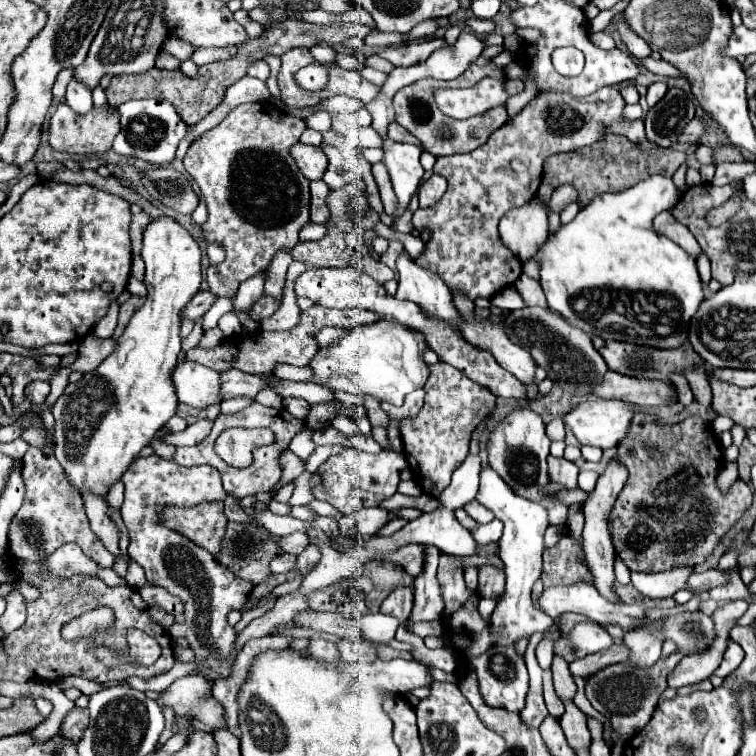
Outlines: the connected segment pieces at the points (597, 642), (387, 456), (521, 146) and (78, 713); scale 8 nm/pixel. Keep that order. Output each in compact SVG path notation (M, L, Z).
M585 621L577 623L571 633L561 635L561 639L555 643L555 653L565 657L567 663L581 659L589 653L595 653L599 649L607 649L613 645L613 637L597 623Z
M345 447L341 453L331 455L317 471L327 471L327 503L339 513L349 515L363 507L377 507L385 497L391 497L399 485L399 471L405 467L407 461L399 453L365 453L355 447Z
M603 87L595 91L595 95L589 95L583 99L563 95L563 91L551 91L551 95L537 95L533 101L529 101L515 117L511 117L503 127L491 133L487 143L481 145L479 149L471 153L463 153L463 155L439 157L433 171L447 179L449 189L433 207L417 209L413 213L413 227L417 231L431 231L431 239L425 243L425 251L415 261L421 267L435 271L443 279L443 283L447 283L451 291L459 291L467 295L471 301L475 301L477 297L493 297L495 293L513 285L519 279L523 265L507 247L503 247L497 225L499 225L499 219L511 207L521 207L523 203L531 201L537 195L537 189L541 185L543 161L549 155L581 149L585 145L595 143L597 139L603 139L607 133L625 135L633 143L637 143L641 149L657 149L657 145L645 139L645 127L641 119L623 121L621 117L623 107L625 107L625 101L615 87Z
M75 707L73 711L69 711L65 715L65 719L61 723L61 729L59 729L59 737L75 743L75 741L81 739L87 725L89 725L89 711Z

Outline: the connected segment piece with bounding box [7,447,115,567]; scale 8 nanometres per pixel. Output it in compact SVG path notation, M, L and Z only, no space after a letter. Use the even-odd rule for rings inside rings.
M29 447L23 461L23 481L25 499L8 533L7 554L13 562L39 561L63 543L77 543L83 553L95 559L101 567L109 567L115 563L115 557L91 531L83 501L79 499L79 495L71 495L71 483L67 483L67 475L63 475L63 467L59 467L53 455L45 455L41 449Z

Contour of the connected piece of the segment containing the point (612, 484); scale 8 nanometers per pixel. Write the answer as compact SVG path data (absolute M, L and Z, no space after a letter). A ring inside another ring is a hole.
M615 459L609 461L605 473L599 477L597 481L597 487L589 493L587 501L585 501L585 529L583 529L583 551L585 551L585 557L587 557L587 565L589 565L589 571L593 575L593 583L597 587L597 591L605 597L605 599L611 599L611 603L619 603L619 597L615 595L613 591L613 583L615 583L615 575L613 575L613 559L615 559L615 549L613 549L613 543L611 543L611 533L609 533L609 513L611 513L611 507L617 499L617 493L623 489L627 481L627 469L617 463Z

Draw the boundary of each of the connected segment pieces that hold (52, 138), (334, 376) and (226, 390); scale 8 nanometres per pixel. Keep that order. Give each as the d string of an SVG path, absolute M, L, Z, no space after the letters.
M59 103L49 125L49 143L57 151L67 151L77 155L97 155L111 149L111 143L117 137L117 133L119 133L117 107L111 107L111 105L107 105L105 109L93 107L87 115L75 115L75 111L67 107L67 103Z
M383 319L373 325L353 327L331 347L321 347L309 367L313 371L313 383L317 385L403 405L403 397L423 387L429 377L429 367L423 361L423 353L427 349L423 335L415 335L415 331L407 331L407 327L399 327L399 323Z
M229 369L221 373L221 397L223 399L231 399L231 397L255 399L255 395L267 387L271 387L271 383L261 375L243 373L239 369Z

